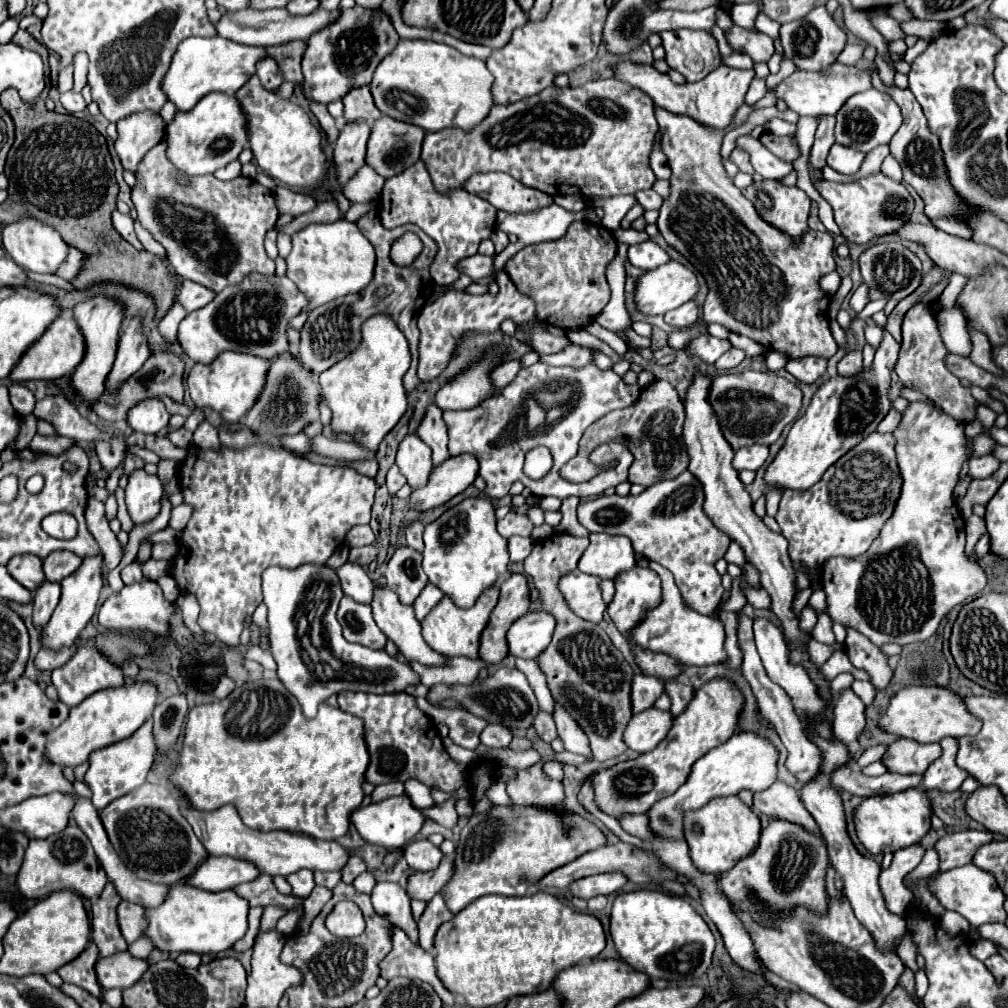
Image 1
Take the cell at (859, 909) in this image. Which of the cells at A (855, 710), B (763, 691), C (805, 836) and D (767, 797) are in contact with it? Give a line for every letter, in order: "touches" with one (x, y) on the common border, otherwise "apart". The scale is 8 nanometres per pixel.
A: touches (841, 741)
B: touches (820, 754)
C: touches (826, 849)
D: touches (809, 812)

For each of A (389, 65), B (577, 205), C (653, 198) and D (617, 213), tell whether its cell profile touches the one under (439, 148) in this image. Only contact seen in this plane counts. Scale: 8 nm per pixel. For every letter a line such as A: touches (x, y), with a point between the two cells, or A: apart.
A: touches (460, 127)
B: touches (570, 194)
C: touches (642, 189)
D: touches (611, 196)

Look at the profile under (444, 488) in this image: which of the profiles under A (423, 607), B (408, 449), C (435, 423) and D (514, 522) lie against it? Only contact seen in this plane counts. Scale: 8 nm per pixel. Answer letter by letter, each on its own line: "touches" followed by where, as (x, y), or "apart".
A: apart
B: touches (427, 480)
C: touches (442, 463)
D: apart

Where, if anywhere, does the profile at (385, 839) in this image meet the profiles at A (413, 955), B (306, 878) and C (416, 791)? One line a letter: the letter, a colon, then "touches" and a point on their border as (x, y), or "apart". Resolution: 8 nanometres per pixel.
A: apart
B: apart
C: touches (411, 800)

